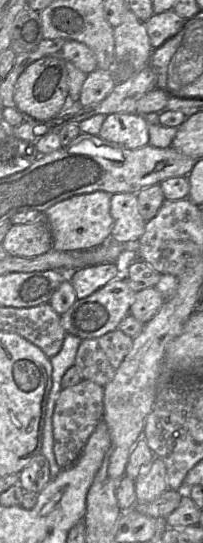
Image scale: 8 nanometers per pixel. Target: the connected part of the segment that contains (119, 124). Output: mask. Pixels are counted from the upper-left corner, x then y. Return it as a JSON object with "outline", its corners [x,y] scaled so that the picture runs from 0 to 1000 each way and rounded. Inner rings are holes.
{"outline":[[[537,210],[498,232],[488,250],[567,267],[690,274],[734,267],[734,227],[700,210]]]}

